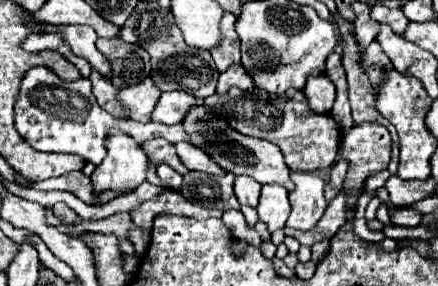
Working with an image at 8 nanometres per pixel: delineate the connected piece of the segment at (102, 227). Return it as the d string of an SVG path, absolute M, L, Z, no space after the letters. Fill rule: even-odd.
M45 207L45 215L47 215L47 221L51 227L57 227L61 233L65 235L81 235L83 231L93 231L93 233L111 233L115 235L117 239L127 239L127 231L129 231L129 225L131 225L131 217L129 213L115 213L107 219L101 219L101 221L85 221L85 219L77 219L77 223L73 225L65 225L63 221L59 221L51 207Z

